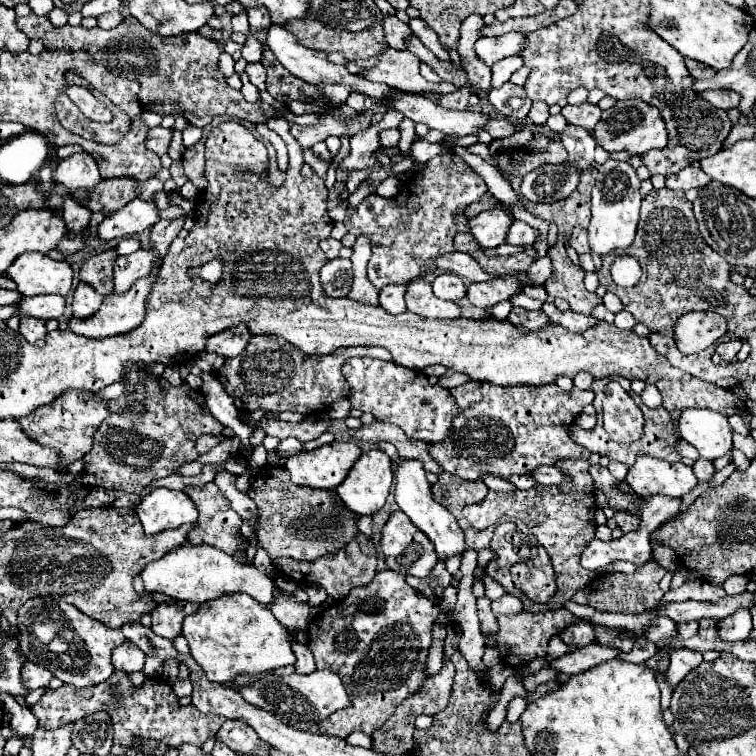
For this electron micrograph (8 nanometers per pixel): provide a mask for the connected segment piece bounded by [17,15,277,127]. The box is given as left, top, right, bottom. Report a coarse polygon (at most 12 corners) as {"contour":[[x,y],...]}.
{"contour":[[17,17],[45,49],[83,49],[141,81],[139,103],[205,127],[263,123],[197,31],[163,37],[123,19],[111,31]]}

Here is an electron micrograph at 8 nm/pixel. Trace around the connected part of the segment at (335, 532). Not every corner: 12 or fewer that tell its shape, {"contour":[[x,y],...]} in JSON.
{"contour":[[281,465],[251,483],[271,559],[317,559],[357,533],[333,493]]}

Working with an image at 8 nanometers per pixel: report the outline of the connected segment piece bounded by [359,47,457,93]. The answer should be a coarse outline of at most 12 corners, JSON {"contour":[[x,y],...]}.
{"contour":[[391,47],[379,63],[363,69],[379,81],[405,93],[451,93],[449,81],[427,83],[419,59]]}

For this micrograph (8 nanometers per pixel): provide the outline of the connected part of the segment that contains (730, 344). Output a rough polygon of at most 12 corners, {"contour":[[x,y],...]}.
{"contour":[[727,341],[717,345],[719,357],[725,361],[735,359],[741,343]]}

